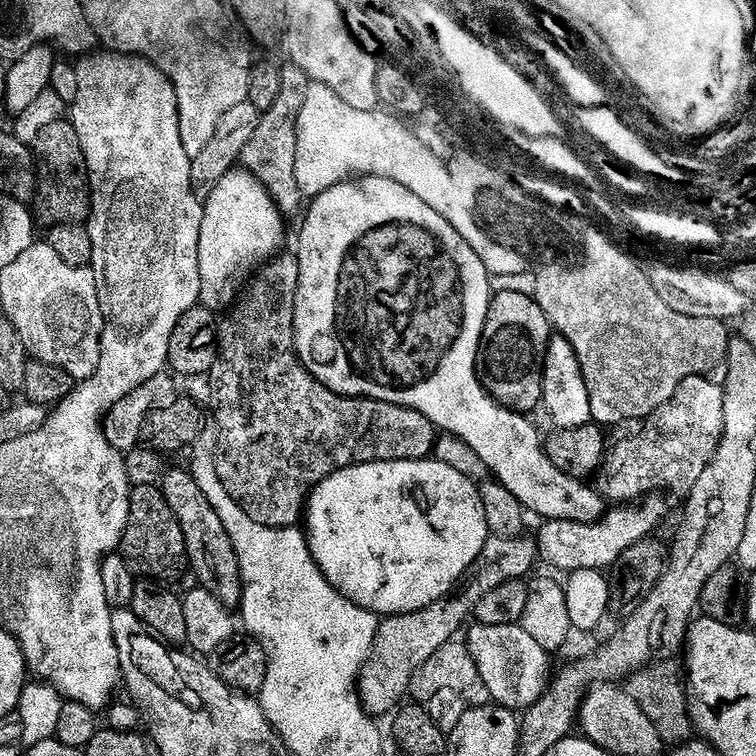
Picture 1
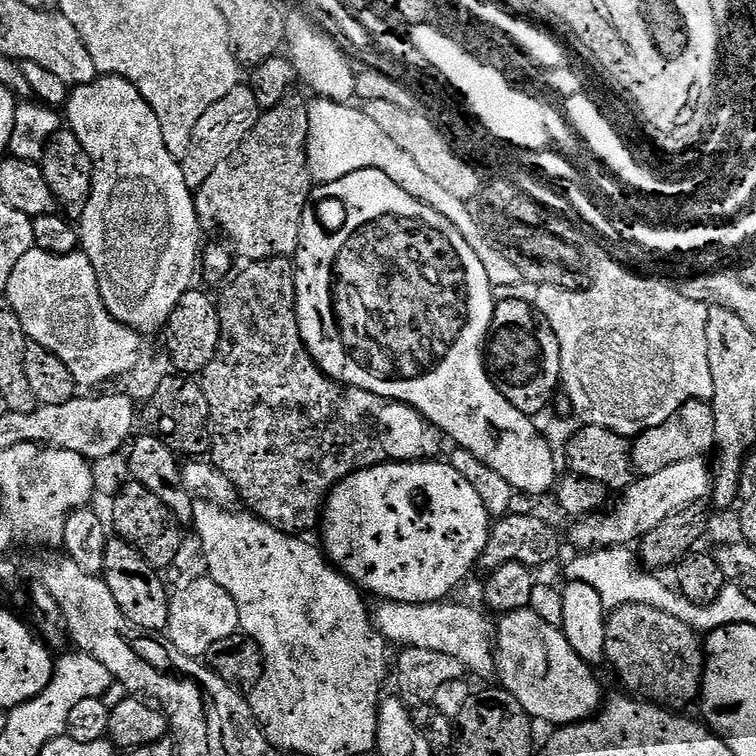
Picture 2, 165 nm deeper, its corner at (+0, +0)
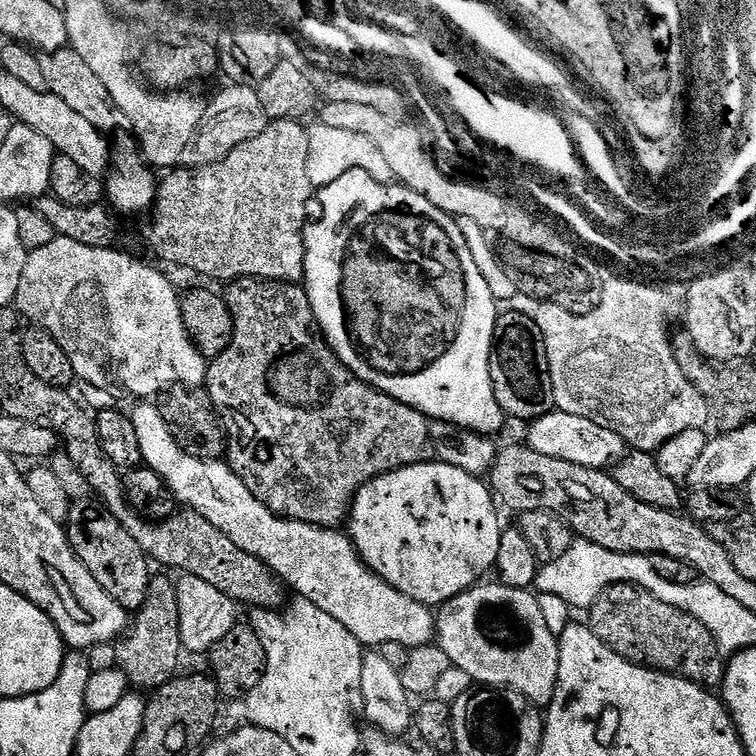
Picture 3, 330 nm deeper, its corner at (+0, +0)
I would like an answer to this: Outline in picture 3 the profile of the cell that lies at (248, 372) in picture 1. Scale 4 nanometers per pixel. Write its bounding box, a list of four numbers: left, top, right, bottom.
[206,276,433,529]

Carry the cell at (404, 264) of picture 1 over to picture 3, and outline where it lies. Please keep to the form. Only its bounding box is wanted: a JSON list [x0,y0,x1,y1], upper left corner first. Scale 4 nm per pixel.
[303,170,506,434]

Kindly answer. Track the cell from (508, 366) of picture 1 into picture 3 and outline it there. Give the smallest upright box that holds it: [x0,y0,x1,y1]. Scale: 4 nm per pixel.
[490,311,556,422]

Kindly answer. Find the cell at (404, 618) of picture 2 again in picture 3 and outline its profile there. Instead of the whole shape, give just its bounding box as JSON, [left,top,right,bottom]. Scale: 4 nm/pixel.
[130,403,436,648]

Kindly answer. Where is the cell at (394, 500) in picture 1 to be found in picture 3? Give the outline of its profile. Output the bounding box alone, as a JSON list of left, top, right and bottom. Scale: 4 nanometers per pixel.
[346,462,502,606]

